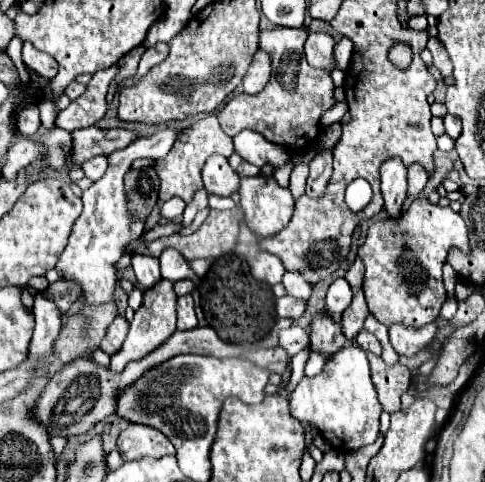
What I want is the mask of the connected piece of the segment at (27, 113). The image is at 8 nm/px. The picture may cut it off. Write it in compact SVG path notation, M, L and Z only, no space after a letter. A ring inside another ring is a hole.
M29 104L23 110L19 110L19 114L17 114L17 132L19 134L33 136L33 134L37 134L39 126L41 126L39 108L35 104Z

